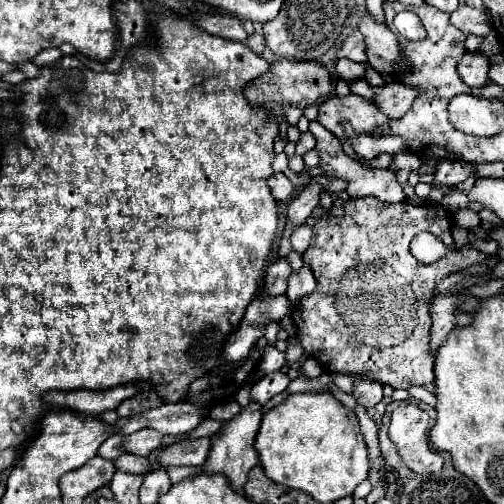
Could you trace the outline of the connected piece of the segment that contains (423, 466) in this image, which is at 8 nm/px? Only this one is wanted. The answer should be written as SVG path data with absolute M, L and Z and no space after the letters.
M402 403L390 417L390 439L404 463L420 475L432 475L442 469L444 457L430 443L428 413L412 403Z

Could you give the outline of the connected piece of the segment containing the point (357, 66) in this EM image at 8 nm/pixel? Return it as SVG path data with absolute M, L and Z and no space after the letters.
M340 59L336 63L336 71L338 71L338 77L342 77L344 81L354 81L354 79L364 79L364 71L366 71L366 65L362 63L356 63L356 61L350 61L350 59Z

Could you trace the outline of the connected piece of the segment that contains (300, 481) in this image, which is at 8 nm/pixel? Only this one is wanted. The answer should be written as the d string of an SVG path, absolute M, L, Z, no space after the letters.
M294 393L270 409L258 431L256 451L274 483L300 489L320 503L352 495L370 471L358 417L330 393Z

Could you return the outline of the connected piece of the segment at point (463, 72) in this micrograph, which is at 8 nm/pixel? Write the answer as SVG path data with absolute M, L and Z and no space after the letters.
M466 51L458 63L458 73L470 87L484 87L488 83L488 69L490 61L480 51Z

